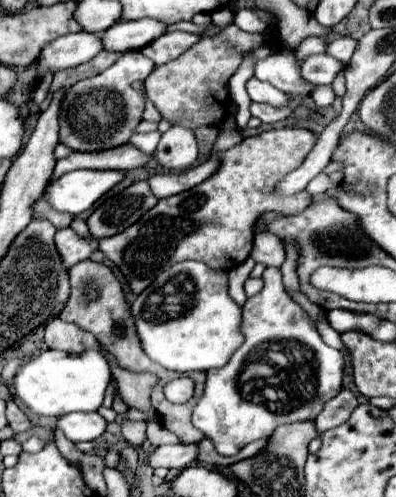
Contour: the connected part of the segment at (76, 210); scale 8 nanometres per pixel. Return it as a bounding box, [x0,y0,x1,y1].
[43,170,123,214]

